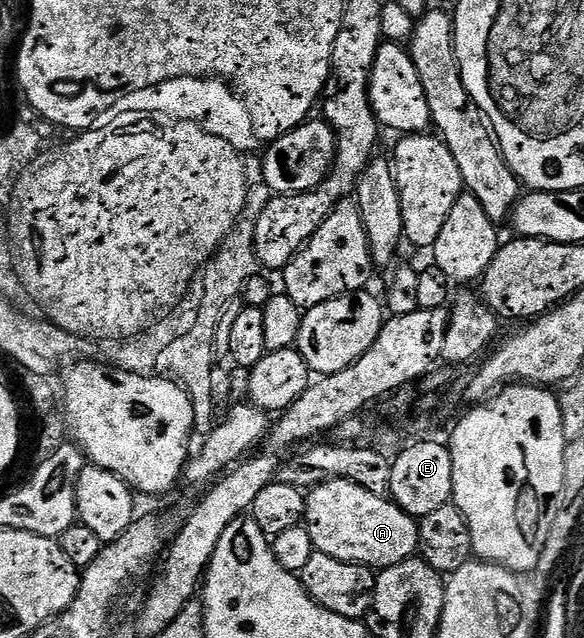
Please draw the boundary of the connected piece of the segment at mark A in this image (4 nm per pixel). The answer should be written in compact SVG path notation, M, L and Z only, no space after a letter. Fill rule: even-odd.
M329 480L326 484L320 484L308 493L305 502L303 527L311 534L316 551L331 554L331 558L339 558L343 562L364 564L374 570L395 566L418 551L417 525L418 521L408 516L392 499L371 494L350 480Z

